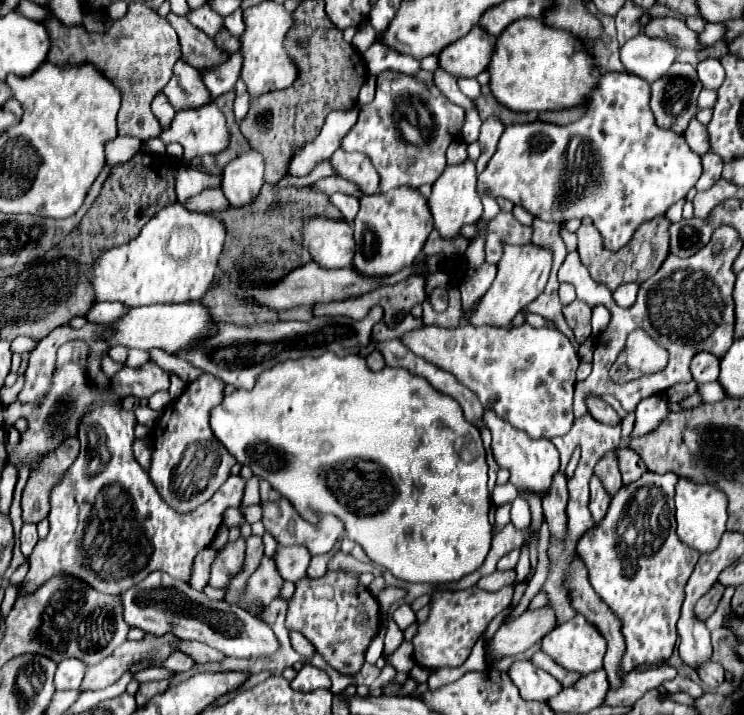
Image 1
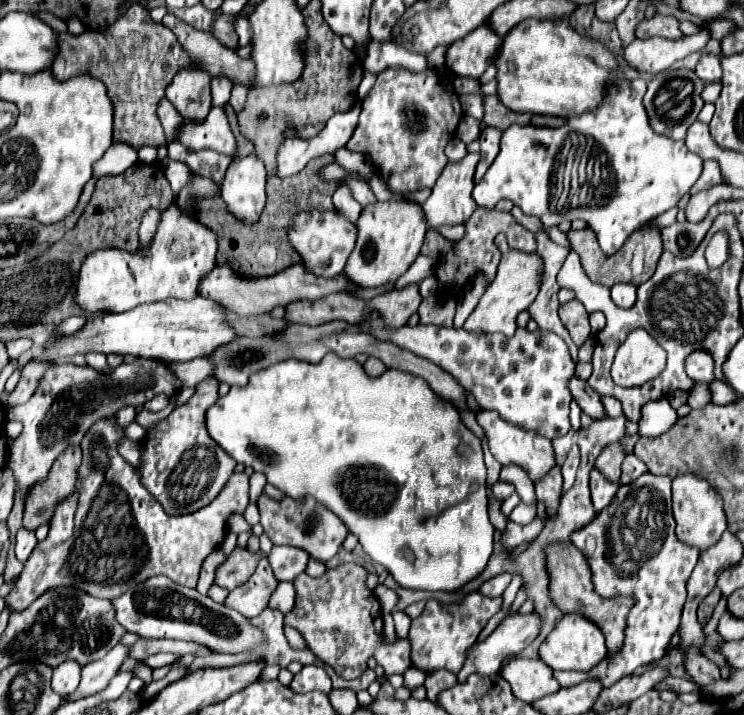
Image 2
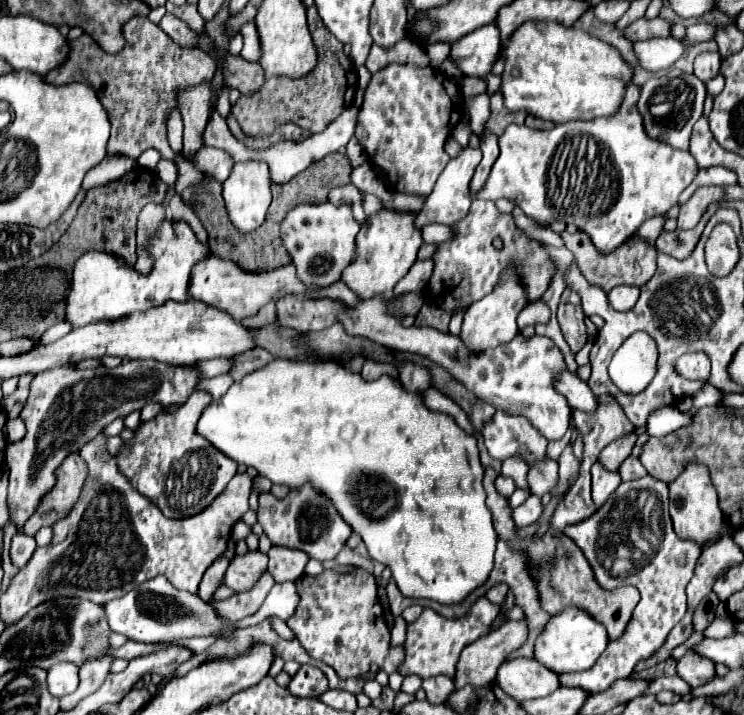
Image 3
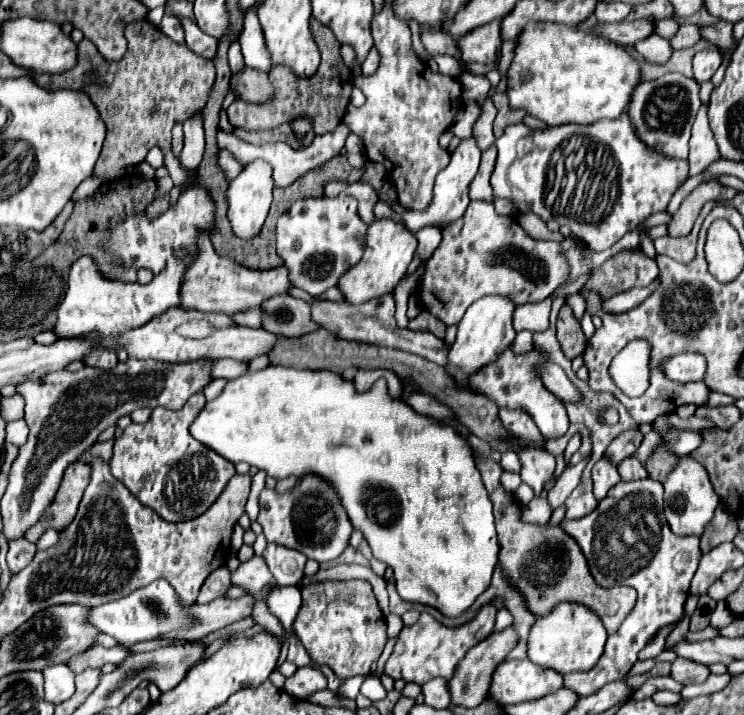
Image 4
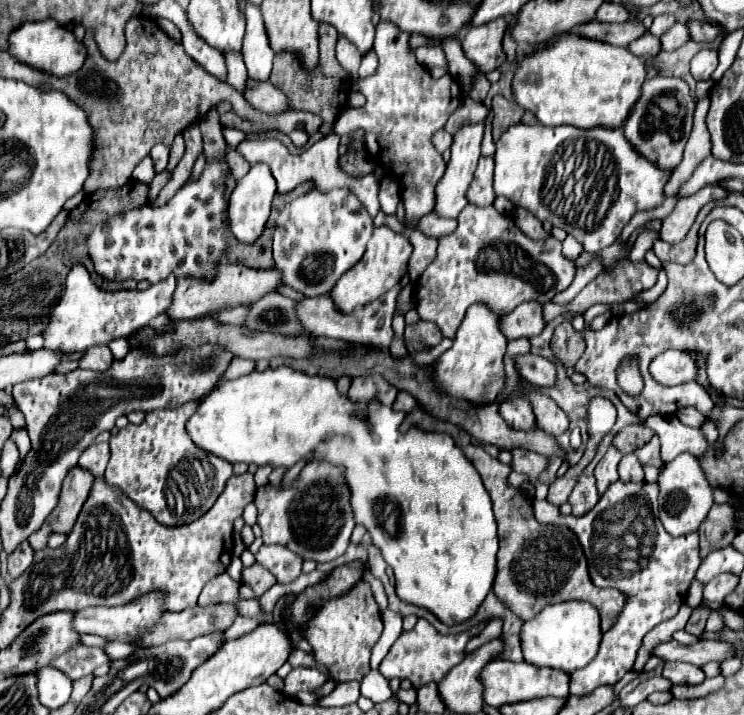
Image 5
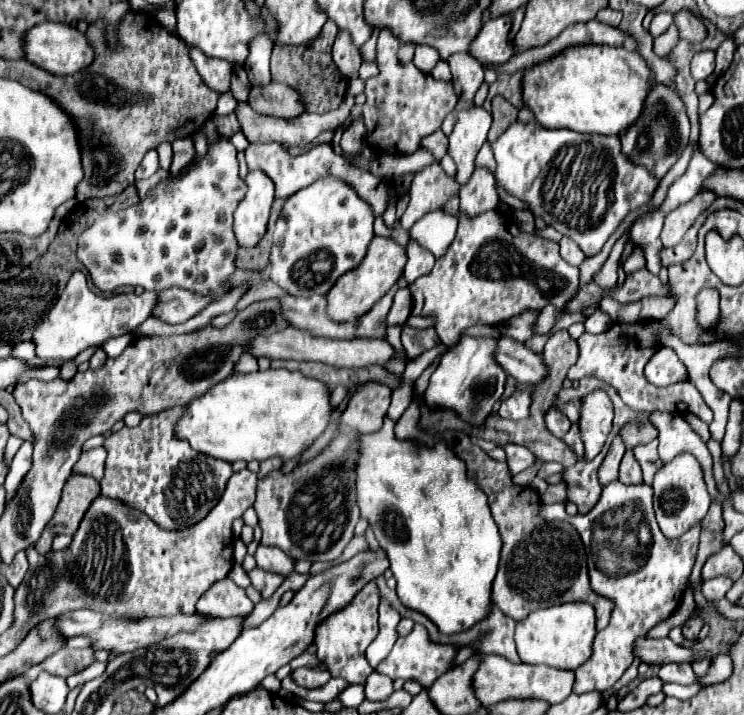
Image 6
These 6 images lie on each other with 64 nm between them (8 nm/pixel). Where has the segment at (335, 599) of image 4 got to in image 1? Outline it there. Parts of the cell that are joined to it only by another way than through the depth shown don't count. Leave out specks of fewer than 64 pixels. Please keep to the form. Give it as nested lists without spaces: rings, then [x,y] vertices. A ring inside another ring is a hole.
[[[326,572],[322,578],[304,578],[296,582],[296,592],[286,614],[286,628],[304,634],[316,652],[338,672],[354,674],[364,662],[364,654],[380,628],[380,604],[370,590],[358,582],[352,572]],[[404,642],[404,644],[392,654],[390,662],[392,662],[392,666],[394,666],[398,672],[410,672],[412,666],[416,664],[416,662],[412,660],[412,644],[410,644],[410,642]]]

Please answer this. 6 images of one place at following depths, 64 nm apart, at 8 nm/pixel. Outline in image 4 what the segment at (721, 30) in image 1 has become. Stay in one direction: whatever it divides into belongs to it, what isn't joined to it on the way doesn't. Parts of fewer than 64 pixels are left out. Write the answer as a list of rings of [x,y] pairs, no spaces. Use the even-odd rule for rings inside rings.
[[[652,34],[648,36],[646,40],[640,40],[634,44],[634,48],[644,56],[646,62],[650,64],[666,64],[672,54],[674,54],[674,48],[670,44],[668,38],[662,38],[658,34]]]

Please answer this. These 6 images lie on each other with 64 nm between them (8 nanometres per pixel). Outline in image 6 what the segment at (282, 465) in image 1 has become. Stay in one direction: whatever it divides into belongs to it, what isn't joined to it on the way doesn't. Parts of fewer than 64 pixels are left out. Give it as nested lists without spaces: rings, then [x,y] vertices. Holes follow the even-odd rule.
[[[280,368],[264,372],[258,370],[254,374],[232,374],[216,384],[216,388],[210,388],[210,392],[206,392],[200,400],[192,400],[186,406],[186,414],[180,418],[180,424],[176,424],[176,436],[188,440],[198,452],[226,462],[264,462],[274,456],[288,462],[300,456],[308,446],[312,446],[312,442],[328,428],[330,418],[336,410],[338,406],[332,406],[330,402],[330,390],[316,380],[304,378],[300,372]],[[384,416],[384,424],[378,432],[374,434],[358,434],[358,462],[356,462],[356,502],[360,508],[360,516],[364,520],[368,520],[370,528],[374,530],[374,536],[380,544],[380,548],[386,552],[388,562],[390,562],[390,570],[398,582],[396,592],[398,598],[404,606],[418,610],[422,614],[426,614],[444,634],[454,634],[460,630],[470,628],[472,624],[476,624],[478,620],[482,620],[488,614],[490,608],[490,592],[492,592],[492,580],[496,576],[498,570],[498,558],[500,558],[500,534],[496,528],[496,522],[492,520],[490,514],[490,506],[488,506],[488,496],[484,494],[484,490],[480,490],[480,486],[476,484],[476,480],[472,480],[472,476],[468,476],[468,468],[464,464],[464,460],[460,460],[454,450],[448,448],[448,444],[444,440],[436,442],[434,446],[426,446],[420,444],[416,440],[398,440],[394,436],[394,420],[390,420],[388,416]]]

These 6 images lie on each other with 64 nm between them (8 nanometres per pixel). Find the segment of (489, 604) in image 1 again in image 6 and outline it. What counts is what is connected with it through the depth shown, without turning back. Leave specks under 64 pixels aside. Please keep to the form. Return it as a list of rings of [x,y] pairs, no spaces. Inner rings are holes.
[[[414,624],[412,632],[408,636],[402,636],[396,640],[392,652],[388,654],[386,660],[382,660],[376,668],[376,672],[390,676],[392,680],[402,678],[402,680],[416,680],[422,686],[434,684],[444,672],[448,672],[454,666],[454,658],[458,654],[458,646],[454,644],[436,644],[430,640],[428,630],[422,624]]]

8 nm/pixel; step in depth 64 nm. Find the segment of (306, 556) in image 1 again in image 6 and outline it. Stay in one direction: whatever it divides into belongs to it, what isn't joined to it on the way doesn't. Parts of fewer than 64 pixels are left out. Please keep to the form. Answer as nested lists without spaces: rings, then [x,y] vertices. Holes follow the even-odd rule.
[[[260,544],[256,554],[254,554],[254,558],[256,558],[258,568],[274,572],[274,574],[280,574],[284,578],[288,578],[294,572],[294,558],[288,556],[284,550],[276,548],[276,546]]]

